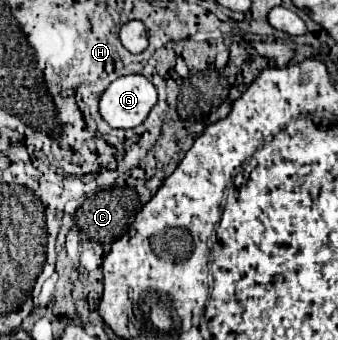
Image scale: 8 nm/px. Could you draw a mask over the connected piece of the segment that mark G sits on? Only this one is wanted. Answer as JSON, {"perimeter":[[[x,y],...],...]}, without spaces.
{"perimeter":[[[143,75],[117,77],[101,95],[99,113],[113,129],[131,129],[143,123],[157,101],[157,91]]]}

